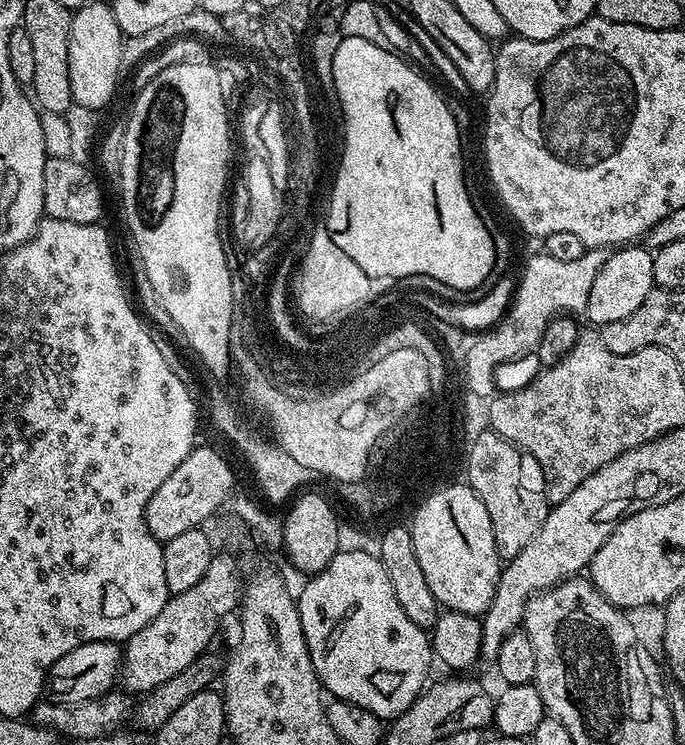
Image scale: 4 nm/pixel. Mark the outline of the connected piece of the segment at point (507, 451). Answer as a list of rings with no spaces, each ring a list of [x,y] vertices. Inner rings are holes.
[[[485,430],[468,452],[466,484],[475,492],[482,506],[486,506],[486,514],[490,514],[490,526],[494,530],[498,554],[505,561],[522,554],[530,538],[542,530],[542,522],[546,522],[548,517],[550,501],[544,492],[542,466],[538,466],[531,454],[521,452],[497,432]]]

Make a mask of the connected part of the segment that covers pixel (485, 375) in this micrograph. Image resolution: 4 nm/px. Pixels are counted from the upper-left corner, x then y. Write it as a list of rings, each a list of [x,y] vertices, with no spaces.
[[[589,248],[582,254],[582,258],[577,258],[575,262],[562,262],[559,258],[550,258],[547,254],[539,255],[529,258],[524,273],[518,276],[515,293],[507,312],[495,327],[479,337],[472,348],[471,361],[465,362],[467,369],[463,379],[466,381],[467,390],[469,388],[476,396],[488,398],[497,391],[496,367],[514,359],[515,356],[524,356],[531,348],[538,347],[548,323],[559,312],[584,313],[590,286],[594,286],[594,278],[608,260],[610,252],[607,248]]]

